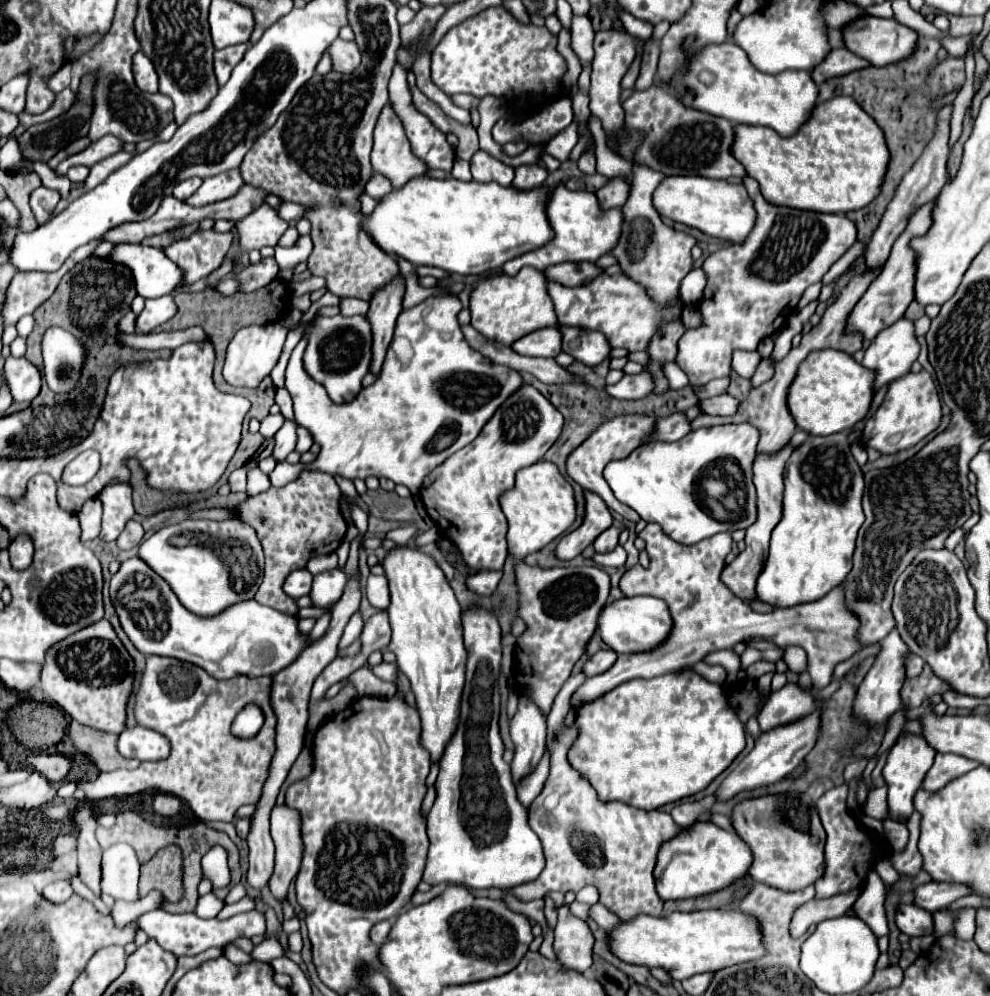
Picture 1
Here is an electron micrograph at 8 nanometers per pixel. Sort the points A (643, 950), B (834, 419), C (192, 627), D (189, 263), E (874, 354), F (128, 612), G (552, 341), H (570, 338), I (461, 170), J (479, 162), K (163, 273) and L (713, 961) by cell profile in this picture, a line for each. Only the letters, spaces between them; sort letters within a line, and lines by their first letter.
A L
B
C F
D
E
G
H
I
J
K

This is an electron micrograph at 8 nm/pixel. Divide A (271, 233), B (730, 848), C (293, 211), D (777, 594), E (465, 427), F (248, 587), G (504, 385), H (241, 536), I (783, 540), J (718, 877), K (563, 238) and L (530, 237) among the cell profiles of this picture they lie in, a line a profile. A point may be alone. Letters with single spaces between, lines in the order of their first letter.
A
B J
C
D I
E G
F H
K
L

